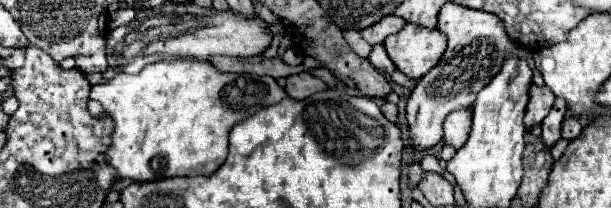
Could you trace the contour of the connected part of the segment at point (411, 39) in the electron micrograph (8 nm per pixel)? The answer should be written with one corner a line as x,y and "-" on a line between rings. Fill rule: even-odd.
405,24
397,34
387,36
383,42
389,58
407,78
423,78
443,56
447,36
437,28
427,30
417,24

